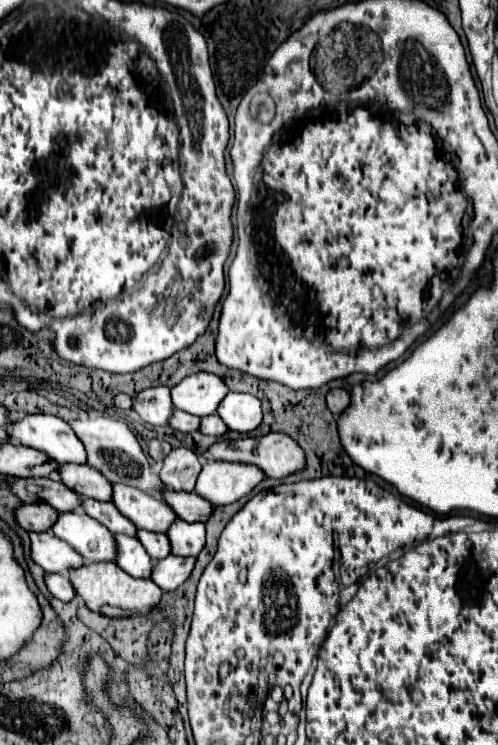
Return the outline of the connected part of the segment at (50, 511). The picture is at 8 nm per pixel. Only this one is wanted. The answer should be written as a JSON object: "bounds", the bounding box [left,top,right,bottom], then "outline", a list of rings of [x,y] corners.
{"bounds":[15,503,59,531],"outline":[[[31,503],[17,507],[15,517],[27,531],[49,531],[49,527],[53,527],[57,521],[59,511],[49,503]]]}

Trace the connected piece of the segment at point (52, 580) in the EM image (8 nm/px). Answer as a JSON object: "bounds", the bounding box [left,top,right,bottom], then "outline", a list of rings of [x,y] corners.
{"bounds":[45,573,77,601],"outline":[[[51,573],[45,577],[45,583],[49,587],[49,591],[61,599],[61,601],[71,601],[77,593],[69,581],[69,575],[61,575],[61,573]]]}

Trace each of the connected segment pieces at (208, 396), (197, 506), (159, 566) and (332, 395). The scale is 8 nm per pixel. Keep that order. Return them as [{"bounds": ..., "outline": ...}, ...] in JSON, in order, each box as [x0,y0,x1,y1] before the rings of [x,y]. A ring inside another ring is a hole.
[{"bounds":[171,373,229,417],"outline":[[[193,373],[171,389],[173,405],[185,413],[205,417],[217,413],[217,405],[229,393],[221,377],[213,373]]]},{"bounds":[163,491,215,523],"outline":[[[163,491],[163,495],[167,499],[167,503],[173,507],[173,511],[177,511],[177,515],[187,521],[187,523],[195,523],[195,521],[207,521],[213,515],[215,505],[209,503],[207,499],[203,499],[197,493],[185,493],[185,491]]]},{"bounds":[151,555,195,591],"outline":[[[169,555],[155,563],[151,579],[163,589],[163,591],[175,591],[179,585],[187,581],[195,567],[195,557],[177,557]]]},{"bounds":[327,389,351,417],"outline":[[[331,389],[329,395],[327,395],[327,407],[329,407],[329,411],[339,417],[349,407],[349,401],[351,401],[349,397],[351,395],[345,389]]]}]

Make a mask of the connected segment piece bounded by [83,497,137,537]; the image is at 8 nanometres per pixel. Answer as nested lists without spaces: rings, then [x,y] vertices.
[[[85,497],[83,509],[85,509],[87,515],[101,521],[111,533],[123,533],[123,535],[129,535],[129,537],[137,535],[135,523],[129,521],[125,515],[121,515],[117,511],[117,507],[113,507],[113,503],[101,503],[101,501],[93,501],[93,499]]]

